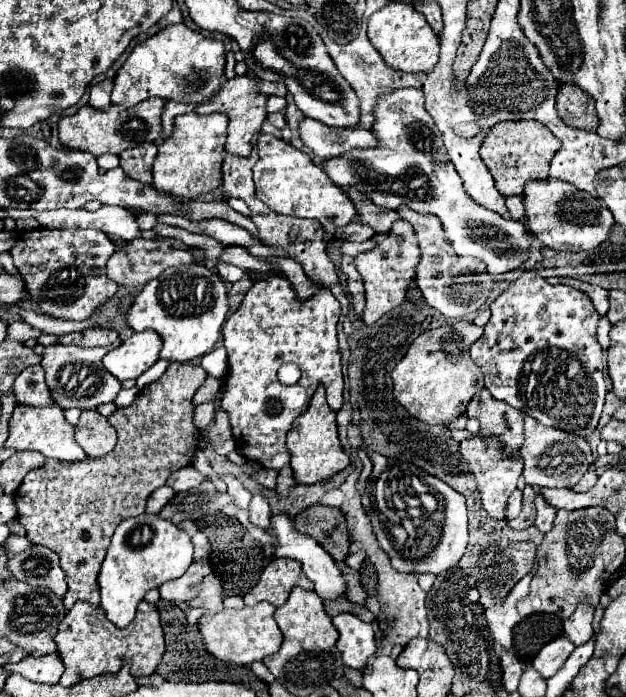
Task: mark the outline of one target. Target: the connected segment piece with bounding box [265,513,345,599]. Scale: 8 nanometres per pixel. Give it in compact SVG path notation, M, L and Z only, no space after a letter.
M287 513L271 515L271 525L269 525L269 529L265 529L265 533L275 537L275 551L273 551L273 555L275 557L289 557L289 559L299 561L301 567L303 567L303 573L315 583L315 593L321 599L337 599L337 597L343 595L345 581L343 581L343 575L341 575L337 563L331 559L331 555L327 551L323 551L321 545L317 545L317 541L313 537L303 535L303 533L299 533L295 529L291 515L287 515Z

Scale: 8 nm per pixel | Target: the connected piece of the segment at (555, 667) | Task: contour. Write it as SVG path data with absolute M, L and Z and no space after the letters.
M559 637L551 643L547 643L537 657L533 659L533 667L541 673L541 677L549 679L551 675L555 675L559 671L559 667L567 661L567 657L573 653L575 645L567 639L567 637Z

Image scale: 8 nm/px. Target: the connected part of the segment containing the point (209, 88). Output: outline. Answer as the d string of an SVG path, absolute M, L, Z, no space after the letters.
M185 23L169 25L145 43L137 45L127 57L125 65L117 71L111 103L133 107L149 97L161 97L165 101L179 103L203 103L209 101L221 87L225 71L225 47L217 39L203 37L189 29Z

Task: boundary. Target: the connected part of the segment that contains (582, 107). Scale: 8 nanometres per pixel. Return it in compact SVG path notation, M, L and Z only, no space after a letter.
M561 85L557 93L557 113L561 115L565 125L577 127L581 131L597 129L597 115L593 99L577 89L575 85Z

